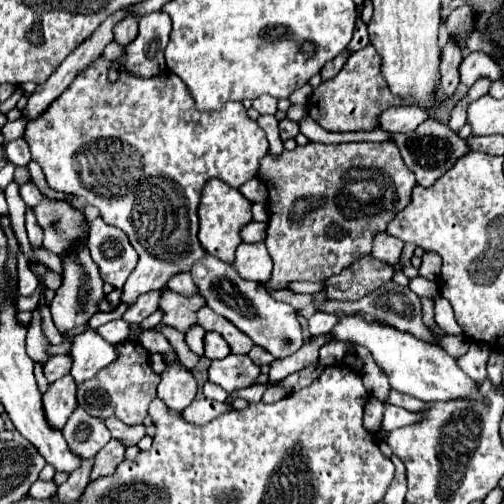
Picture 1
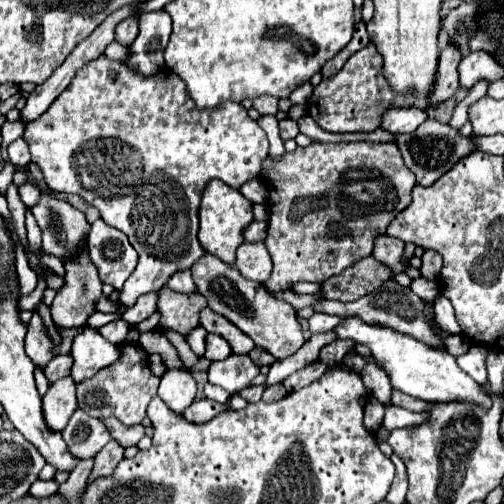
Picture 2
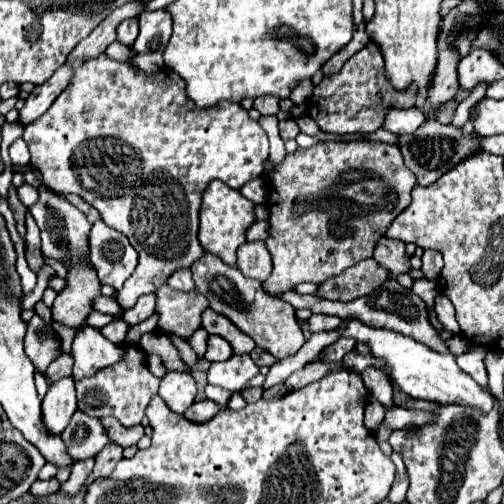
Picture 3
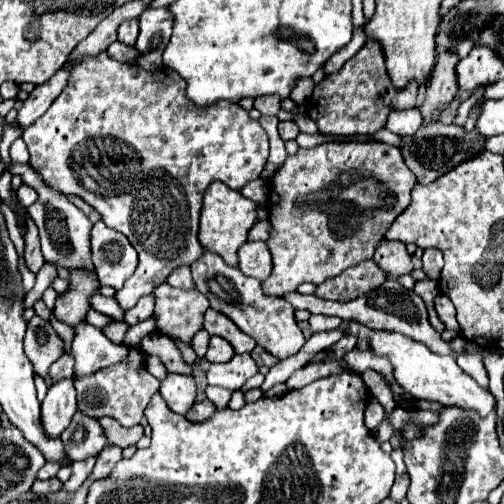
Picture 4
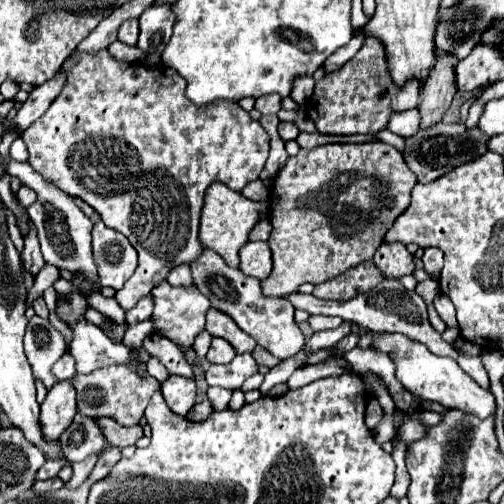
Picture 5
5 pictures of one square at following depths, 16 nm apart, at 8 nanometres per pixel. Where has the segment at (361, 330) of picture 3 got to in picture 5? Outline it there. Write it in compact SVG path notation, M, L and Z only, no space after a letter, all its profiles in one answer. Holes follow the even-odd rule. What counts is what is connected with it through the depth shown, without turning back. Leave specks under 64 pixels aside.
M352 322L352 334L358 334L360 338L364 336L372 336L372 348L388 354L390 360L396 366L396 378L398 382L404 386L406 392L420 396L422 400L430 400L430 402L438 402L446 408L460 408L466 412L474 412L480 418L490 416L496 410L496 402L490 390L478 386L458 364L454 358L450 356L438 356L432 354L428 348L424 348L424 344L410 340L408 336L402 334L390 334L390 332L370 332L368 328L360 328L360 324Z

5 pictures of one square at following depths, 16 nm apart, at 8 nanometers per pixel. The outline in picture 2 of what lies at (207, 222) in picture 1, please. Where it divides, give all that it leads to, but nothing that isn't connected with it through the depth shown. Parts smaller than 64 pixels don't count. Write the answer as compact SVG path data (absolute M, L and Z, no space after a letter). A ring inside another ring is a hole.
M210 180L202 192L200 204L200 232L198 240L206 248L206 252L218 256L226 264L234 264L236 248L244 242L242 228L246 228L254 220L252 216L252 202L246 200L238 190L230 188L220 180Z

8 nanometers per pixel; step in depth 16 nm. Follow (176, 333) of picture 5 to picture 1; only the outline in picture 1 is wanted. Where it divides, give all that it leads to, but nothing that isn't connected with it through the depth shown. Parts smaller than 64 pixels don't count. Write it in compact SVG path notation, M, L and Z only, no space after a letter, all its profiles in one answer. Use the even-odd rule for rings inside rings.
M164 287L162 294L162 304L160 310L164 312L164 320L166 324L178 328L180 332L186 332L192 324L196 324L196 308L202 308L206 304L206 300L202 296L192 296L192 298L184 298L176 292L170 292L168 287Z

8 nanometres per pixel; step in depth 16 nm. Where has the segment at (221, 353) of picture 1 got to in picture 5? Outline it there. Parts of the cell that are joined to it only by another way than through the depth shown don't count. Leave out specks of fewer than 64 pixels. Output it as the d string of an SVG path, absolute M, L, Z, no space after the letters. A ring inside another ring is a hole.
M212 338L212 344L210 344L210 350L206 354L208 362L214 362L214 364L228 364L228 360L232 360L236 352L232 350L232 346L222 340L222 338Z

